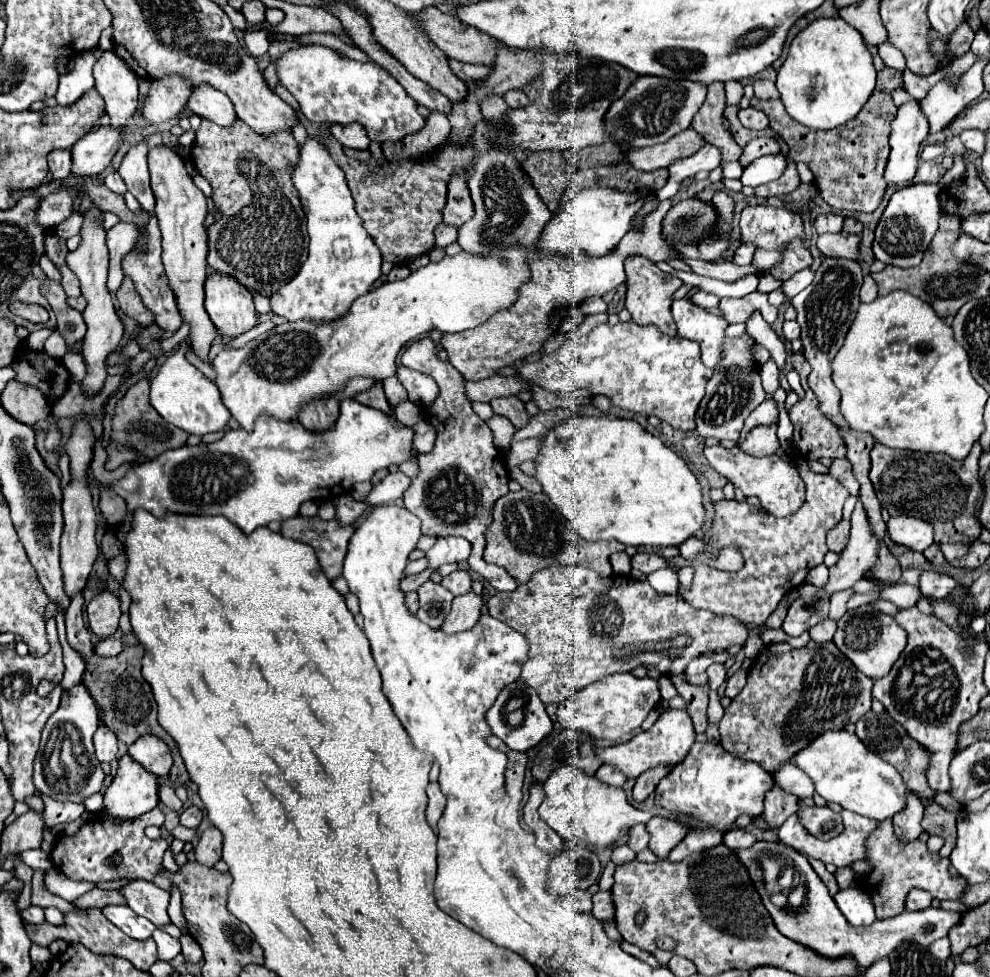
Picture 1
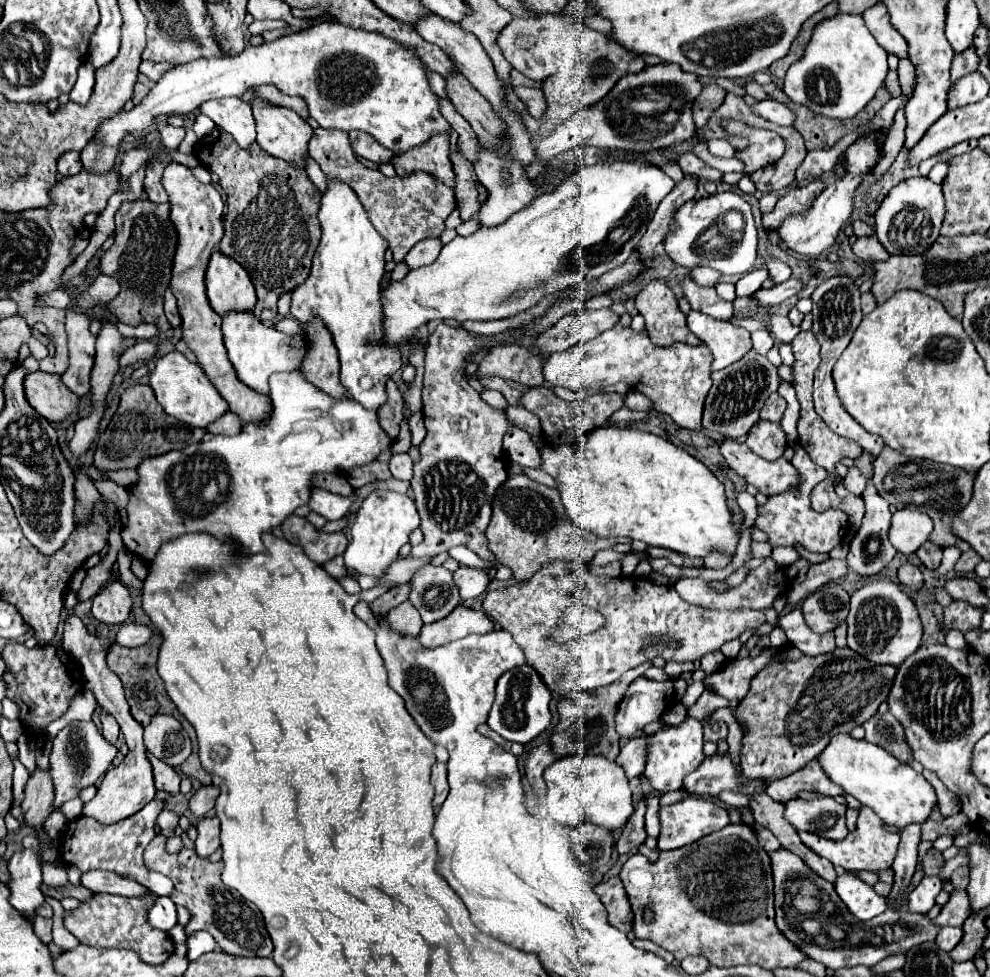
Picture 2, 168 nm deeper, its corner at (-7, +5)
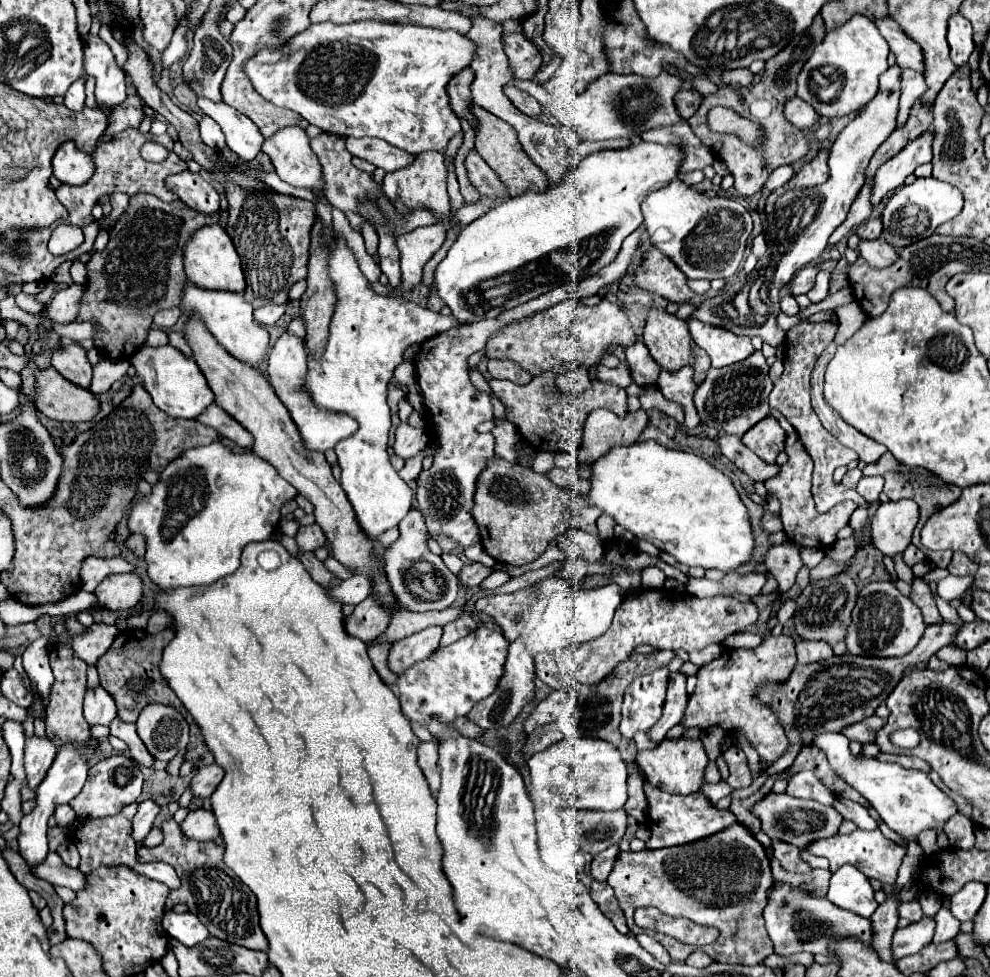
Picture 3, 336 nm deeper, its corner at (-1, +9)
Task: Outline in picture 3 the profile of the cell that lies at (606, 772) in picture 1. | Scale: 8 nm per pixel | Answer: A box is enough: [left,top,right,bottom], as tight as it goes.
[648,672,688,742]

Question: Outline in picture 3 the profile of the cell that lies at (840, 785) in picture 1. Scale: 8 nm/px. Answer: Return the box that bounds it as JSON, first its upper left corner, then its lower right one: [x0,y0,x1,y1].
[814,732,958,840]

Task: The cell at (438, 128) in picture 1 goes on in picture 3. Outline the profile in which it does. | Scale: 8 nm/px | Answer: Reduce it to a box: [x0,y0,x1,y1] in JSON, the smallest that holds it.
[382,150,450,218]

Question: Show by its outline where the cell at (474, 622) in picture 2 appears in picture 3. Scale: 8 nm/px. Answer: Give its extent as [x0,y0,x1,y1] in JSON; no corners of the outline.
[388,626,442,674]

